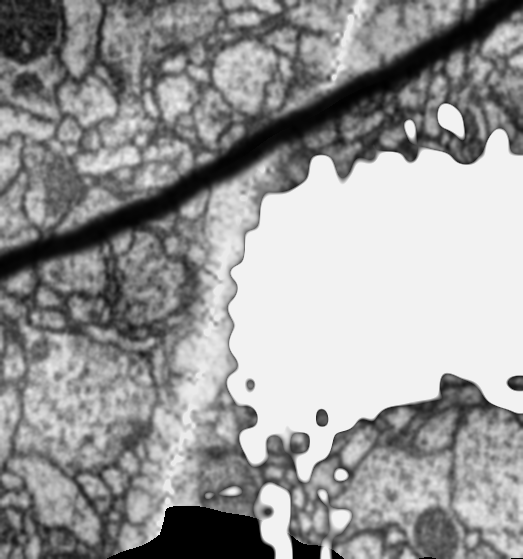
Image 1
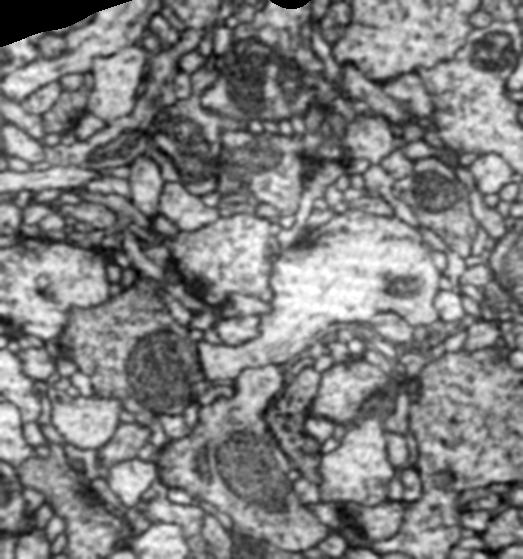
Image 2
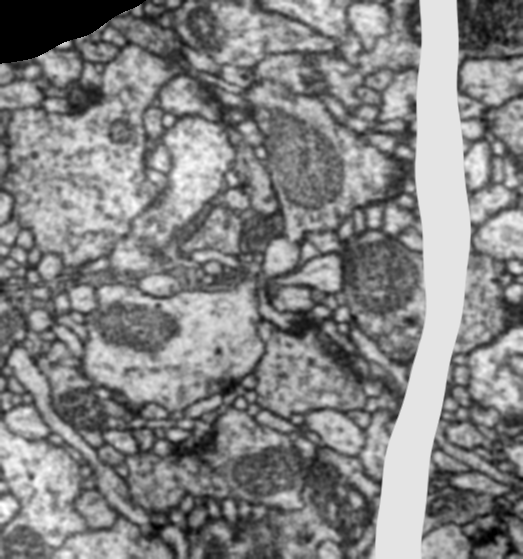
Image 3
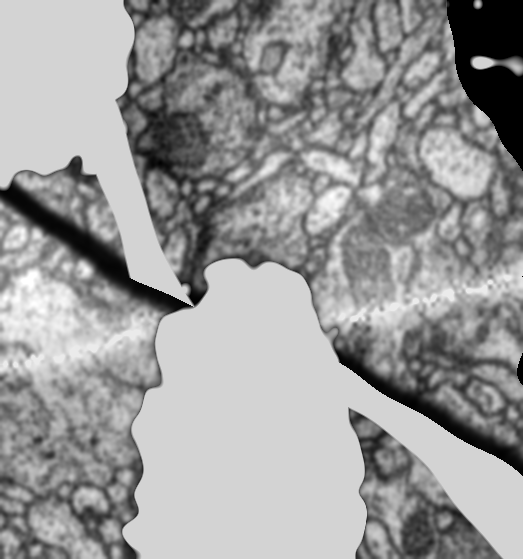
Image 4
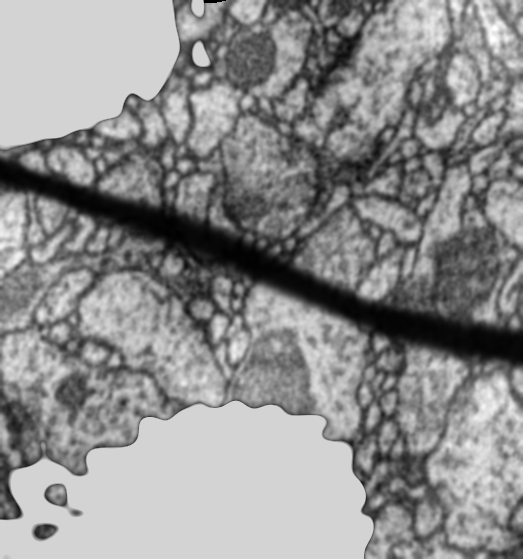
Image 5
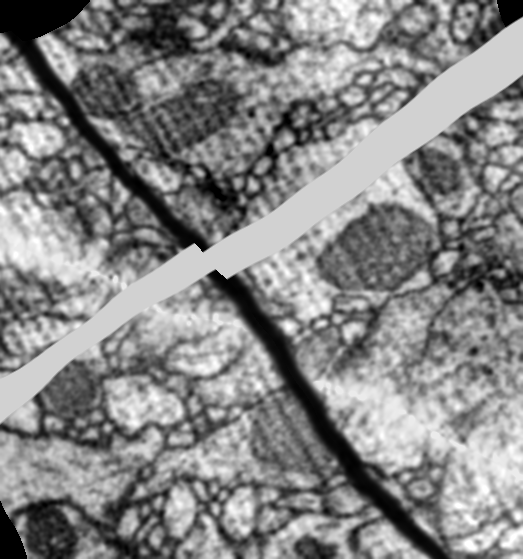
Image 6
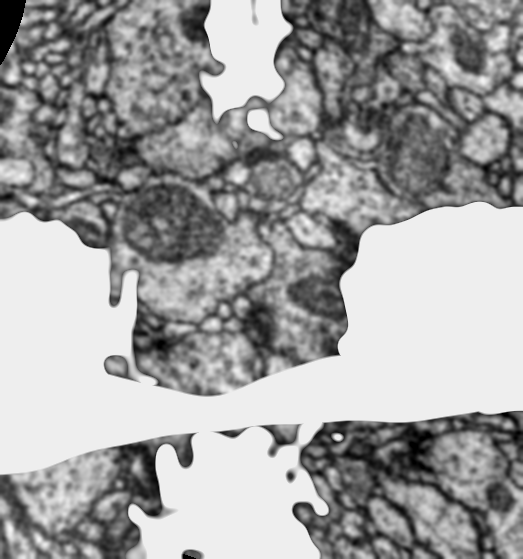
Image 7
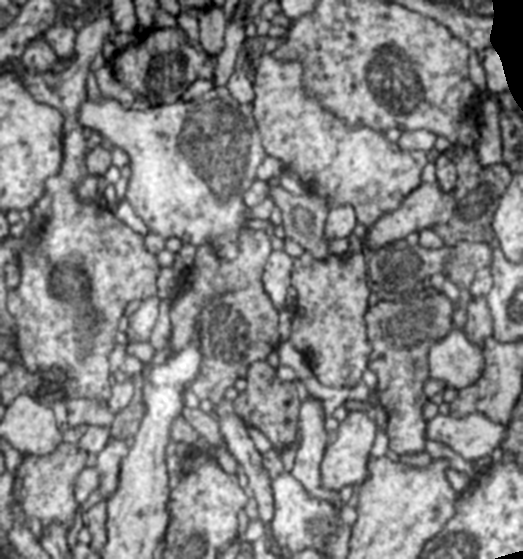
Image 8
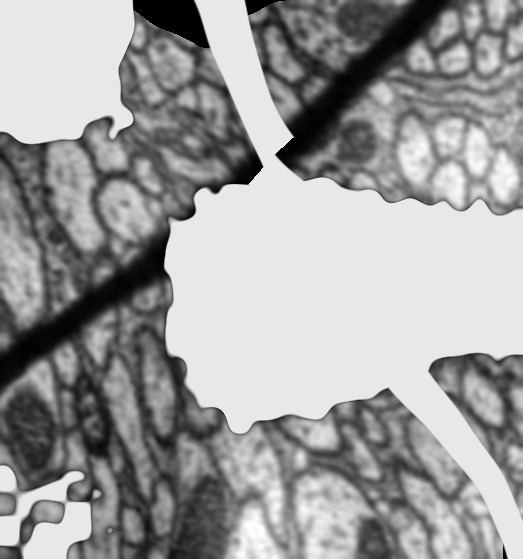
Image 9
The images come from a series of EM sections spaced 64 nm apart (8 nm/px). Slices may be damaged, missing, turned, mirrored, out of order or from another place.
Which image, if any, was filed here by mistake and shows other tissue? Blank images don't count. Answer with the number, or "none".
9

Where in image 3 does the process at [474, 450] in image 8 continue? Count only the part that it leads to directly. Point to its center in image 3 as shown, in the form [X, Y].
[475, 173]

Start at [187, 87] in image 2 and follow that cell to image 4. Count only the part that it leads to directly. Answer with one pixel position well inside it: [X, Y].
[450, 228]

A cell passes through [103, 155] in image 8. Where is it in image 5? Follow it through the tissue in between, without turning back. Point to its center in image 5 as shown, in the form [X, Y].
[387, 433]

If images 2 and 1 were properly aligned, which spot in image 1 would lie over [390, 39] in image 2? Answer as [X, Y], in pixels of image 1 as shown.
[484, 446]

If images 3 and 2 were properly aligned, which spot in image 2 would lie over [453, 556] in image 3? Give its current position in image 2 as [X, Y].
[99, 97]

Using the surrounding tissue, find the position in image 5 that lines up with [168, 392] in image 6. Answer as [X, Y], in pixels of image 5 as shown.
[210, 149]

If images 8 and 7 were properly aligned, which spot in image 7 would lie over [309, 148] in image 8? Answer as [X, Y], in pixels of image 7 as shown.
[219, 137]

